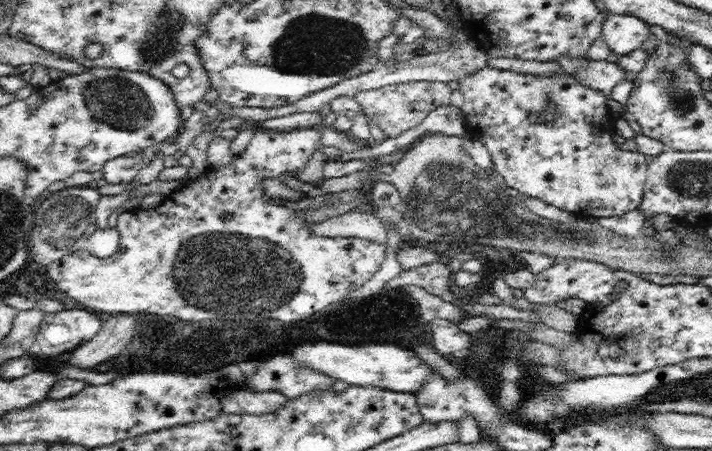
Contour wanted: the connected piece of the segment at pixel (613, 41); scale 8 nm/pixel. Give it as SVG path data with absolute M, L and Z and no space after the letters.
M604 10L601 35L611 52L623 55L640 49L642 42L650 33L649 26L636 14L618 14L612 10Z

